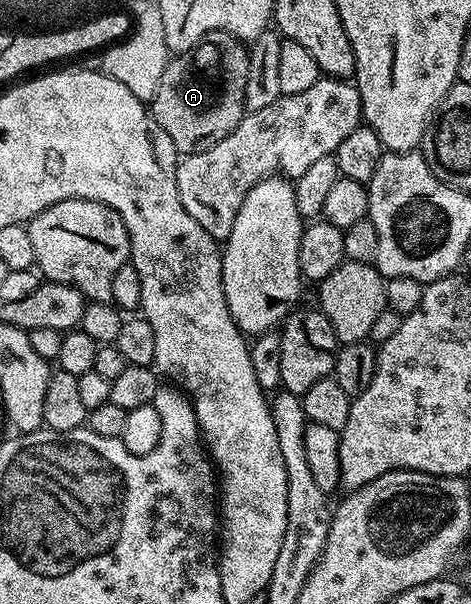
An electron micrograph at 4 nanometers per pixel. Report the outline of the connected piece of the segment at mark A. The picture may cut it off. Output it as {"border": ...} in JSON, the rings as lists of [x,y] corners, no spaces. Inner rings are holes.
{"border":[[[226,30],[207,35],[190,50],[170,57],[151,103],[153,119],[182,154],[203,152],[233,131],[245,117],[249,46]]]}

